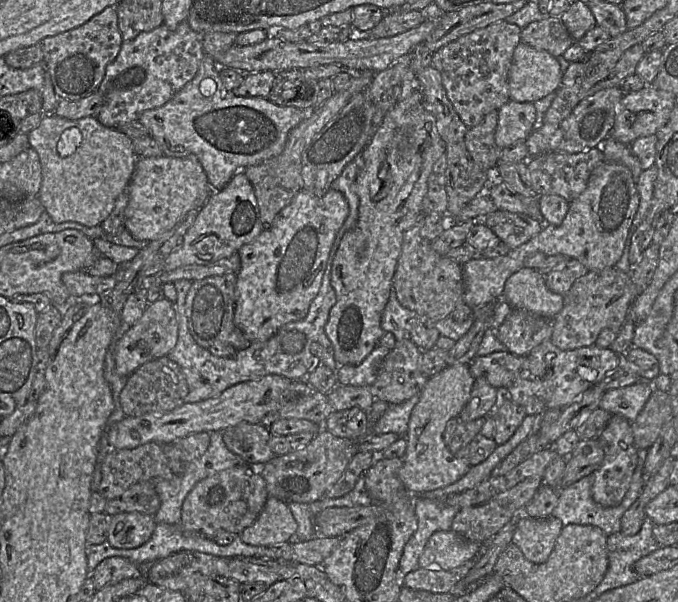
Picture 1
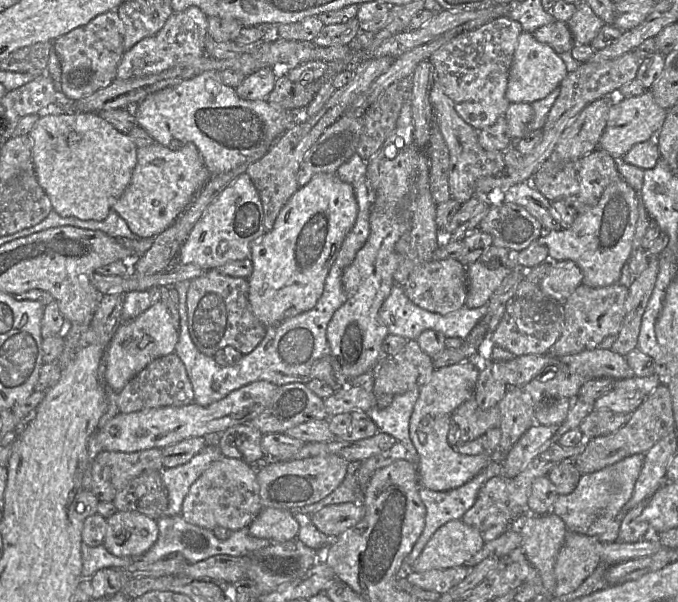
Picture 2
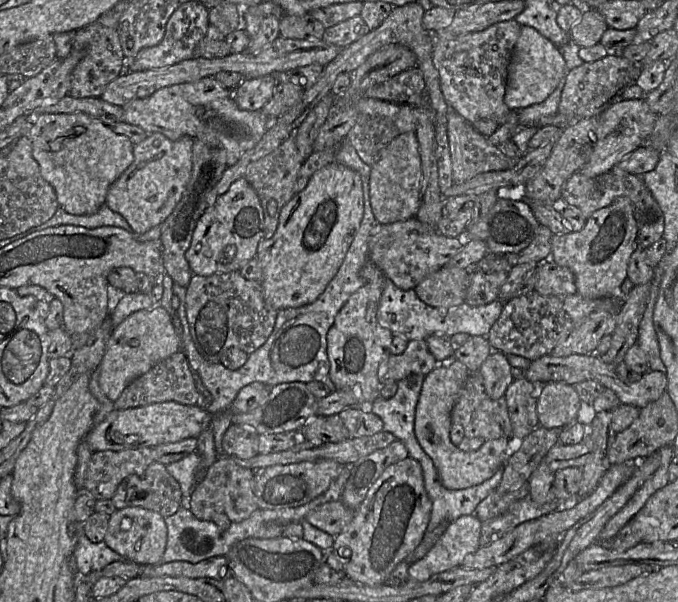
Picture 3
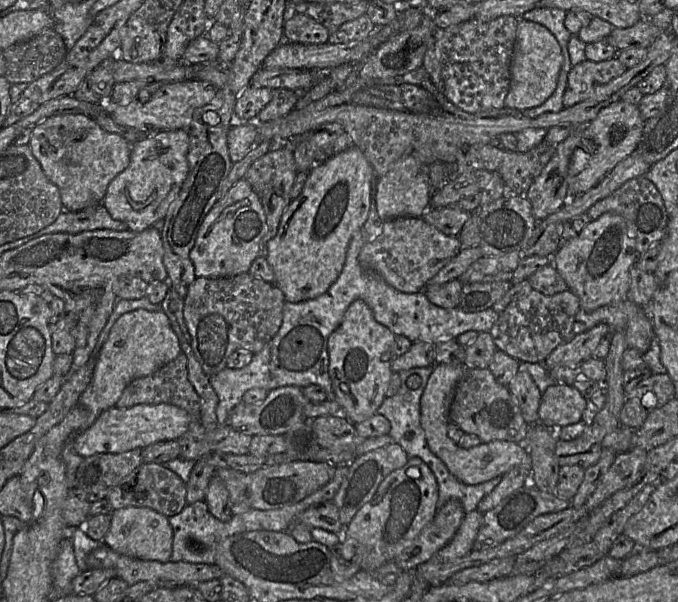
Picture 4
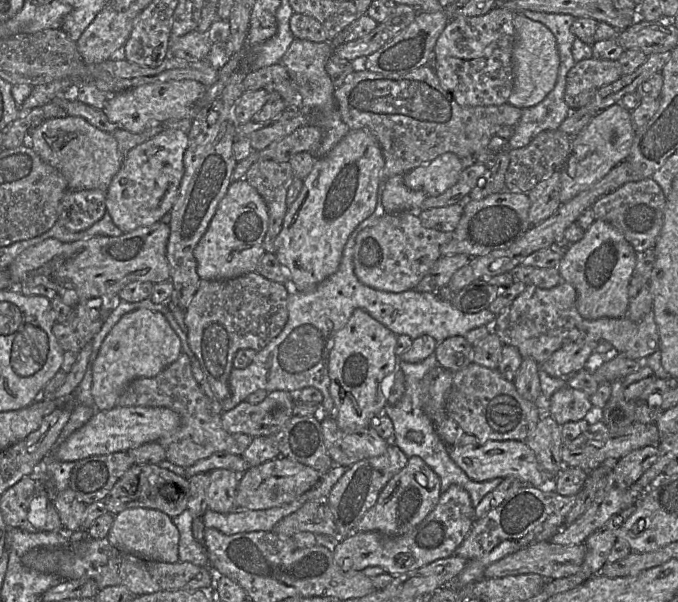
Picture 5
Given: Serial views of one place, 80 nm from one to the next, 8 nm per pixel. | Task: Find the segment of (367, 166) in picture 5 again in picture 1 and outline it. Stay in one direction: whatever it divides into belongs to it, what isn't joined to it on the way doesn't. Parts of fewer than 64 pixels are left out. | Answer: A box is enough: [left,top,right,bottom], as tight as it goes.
[234,188,349,341]

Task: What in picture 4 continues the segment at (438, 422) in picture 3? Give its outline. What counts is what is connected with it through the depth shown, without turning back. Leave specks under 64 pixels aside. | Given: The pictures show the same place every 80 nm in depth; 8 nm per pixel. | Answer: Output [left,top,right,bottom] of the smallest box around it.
[420,364,531,485]

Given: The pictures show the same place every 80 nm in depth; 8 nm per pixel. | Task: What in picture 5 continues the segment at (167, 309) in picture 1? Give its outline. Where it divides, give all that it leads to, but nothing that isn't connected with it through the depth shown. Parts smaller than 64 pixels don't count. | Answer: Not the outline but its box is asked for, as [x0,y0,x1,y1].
[91,308,181,411]

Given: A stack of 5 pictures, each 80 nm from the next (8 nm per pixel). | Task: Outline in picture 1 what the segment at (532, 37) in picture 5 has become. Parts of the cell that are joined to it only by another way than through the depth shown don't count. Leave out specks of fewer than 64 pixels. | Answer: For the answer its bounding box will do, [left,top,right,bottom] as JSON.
[508,41,563,102]

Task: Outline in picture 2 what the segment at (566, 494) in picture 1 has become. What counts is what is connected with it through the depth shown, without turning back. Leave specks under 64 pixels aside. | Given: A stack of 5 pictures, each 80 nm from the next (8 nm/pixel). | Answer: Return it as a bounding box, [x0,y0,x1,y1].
[551,454,644,543]

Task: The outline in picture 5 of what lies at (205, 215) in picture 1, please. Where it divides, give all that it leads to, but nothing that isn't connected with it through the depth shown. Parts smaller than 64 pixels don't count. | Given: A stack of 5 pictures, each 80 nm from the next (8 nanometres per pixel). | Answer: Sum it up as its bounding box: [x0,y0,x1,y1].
[193,179,268,280]

